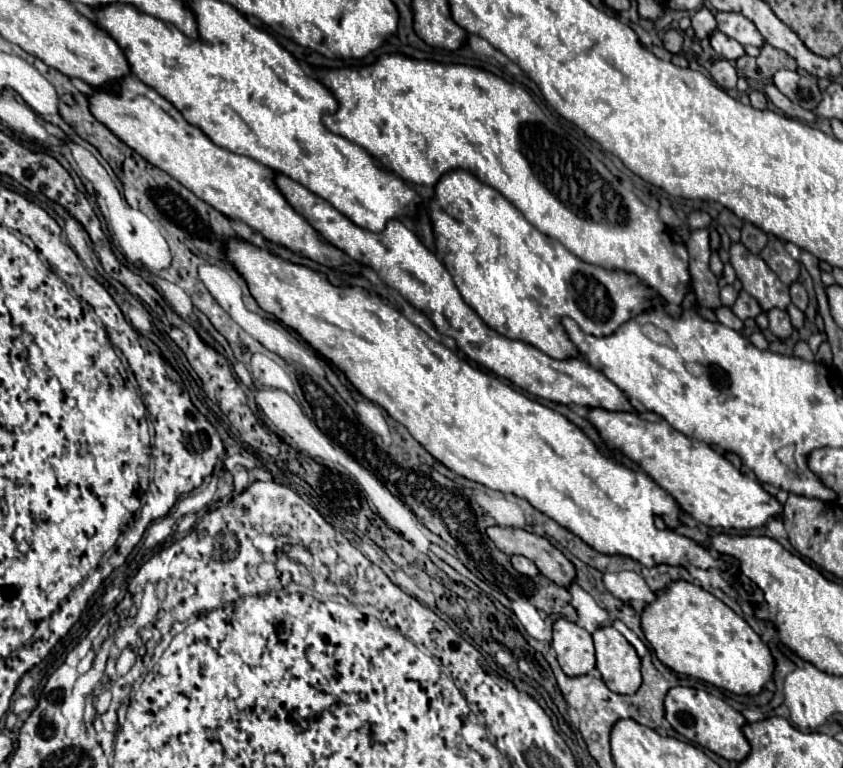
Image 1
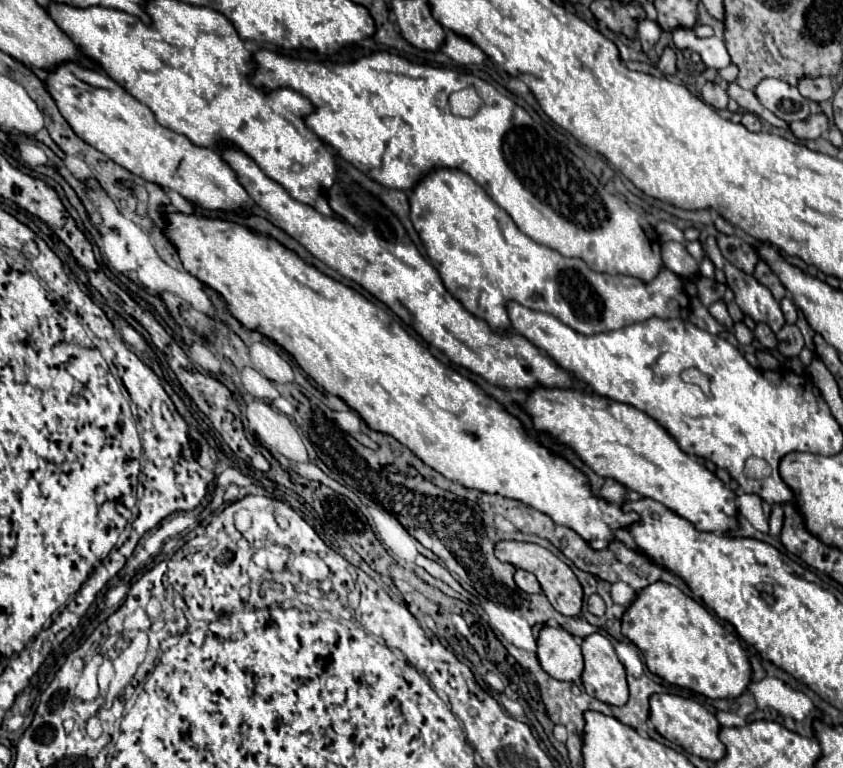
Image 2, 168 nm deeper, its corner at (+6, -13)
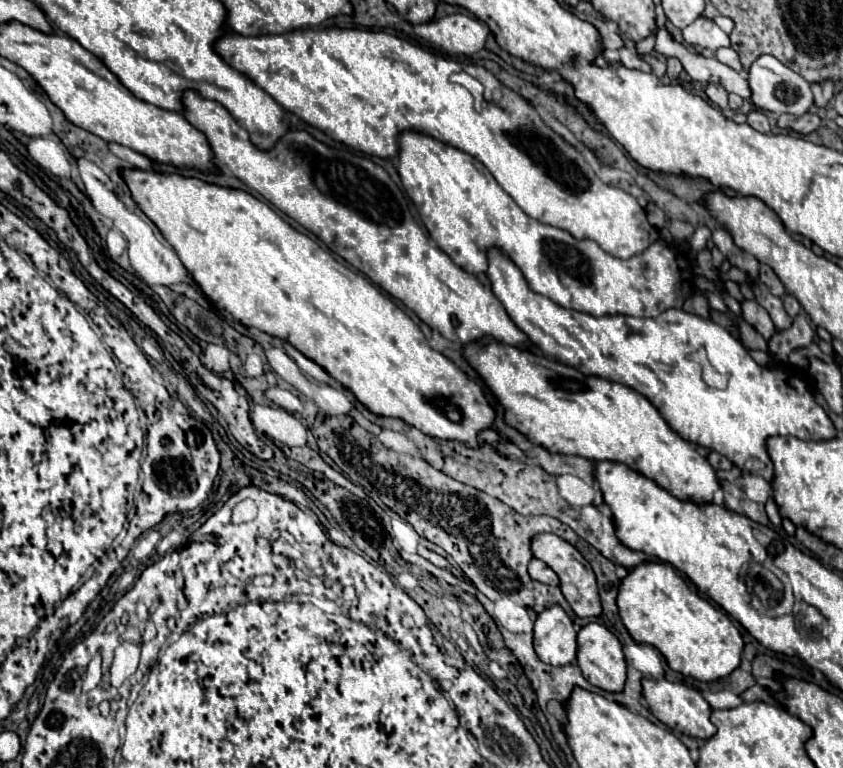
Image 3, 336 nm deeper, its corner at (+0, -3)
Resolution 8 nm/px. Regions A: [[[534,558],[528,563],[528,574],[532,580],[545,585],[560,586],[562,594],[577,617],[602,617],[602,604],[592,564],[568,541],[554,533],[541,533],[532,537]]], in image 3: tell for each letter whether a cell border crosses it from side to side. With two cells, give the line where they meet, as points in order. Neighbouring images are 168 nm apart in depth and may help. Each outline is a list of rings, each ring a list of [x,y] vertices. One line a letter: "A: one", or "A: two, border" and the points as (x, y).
A: two, border (534, 558), (540, 558), (558, 576), (560, 585)

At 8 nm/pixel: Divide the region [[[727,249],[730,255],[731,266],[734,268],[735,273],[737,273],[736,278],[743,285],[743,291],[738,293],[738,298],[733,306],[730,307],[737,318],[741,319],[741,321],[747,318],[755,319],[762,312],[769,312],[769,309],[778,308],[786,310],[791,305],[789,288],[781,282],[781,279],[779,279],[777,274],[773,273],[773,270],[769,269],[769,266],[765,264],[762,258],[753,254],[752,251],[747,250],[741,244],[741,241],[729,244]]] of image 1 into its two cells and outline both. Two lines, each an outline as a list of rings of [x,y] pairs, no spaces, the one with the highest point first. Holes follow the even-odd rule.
[[[741,241],[729,244],[727,249],[731,266],[743,285],[743,291],[757,300],[762,312],[767,313],[773,308],[786,310],[791,305],[789,288],[762,258],[747,250]]]
[[[745,291],[738,293],[738,298],[730,309],[737,318],[744,321],[745,319],[755,319],[762,313],[761,308],[755,298]]]

